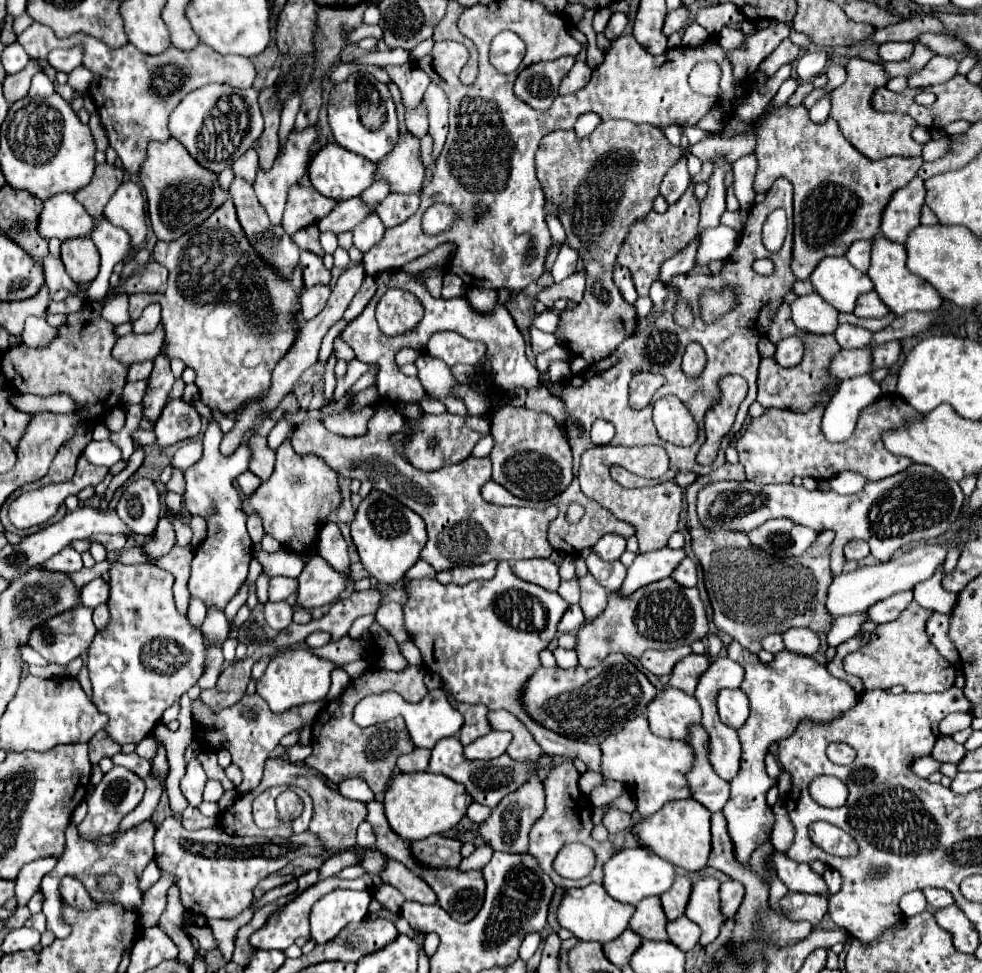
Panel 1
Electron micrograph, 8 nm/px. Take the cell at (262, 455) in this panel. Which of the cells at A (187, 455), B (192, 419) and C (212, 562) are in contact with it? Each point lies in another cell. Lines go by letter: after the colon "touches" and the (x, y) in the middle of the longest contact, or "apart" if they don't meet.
A: apart
B: apart
C: touches (250, 455)

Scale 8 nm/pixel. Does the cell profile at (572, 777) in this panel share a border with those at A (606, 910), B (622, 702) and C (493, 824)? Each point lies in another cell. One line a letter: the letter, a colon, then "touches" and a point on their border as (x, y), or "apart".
A: touches (584, 885)
B: apart
C: touches (540, 817)

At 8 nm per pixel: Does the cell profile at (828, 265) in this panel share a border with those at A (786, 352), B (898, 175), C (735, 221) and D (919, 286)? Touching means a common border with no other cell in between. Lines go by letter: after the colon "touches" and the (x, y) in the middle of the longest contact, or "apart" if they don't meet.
A: apart
B: touches (821, 260)
C: apart
D: touches (870, 280)

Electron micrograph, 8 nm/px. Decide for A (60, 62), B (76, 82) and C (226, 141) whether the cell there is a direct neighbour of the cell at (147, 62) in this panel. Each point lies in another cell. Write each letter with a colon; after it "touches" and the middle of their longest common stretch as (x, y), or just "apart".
A: touches (67, 48)
B: touches (91, 73)
C: touches (196, 89)

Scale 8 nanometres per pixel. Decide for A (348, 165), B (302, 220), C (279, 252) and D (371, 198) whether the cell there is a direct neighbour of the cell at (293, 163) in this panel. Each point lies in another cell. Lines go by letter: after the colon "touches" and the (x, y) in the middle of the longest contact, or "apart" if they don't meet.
A: touches (308, 163)
B: touches (286, 201)
C: touches (263, 207)
D: apart

